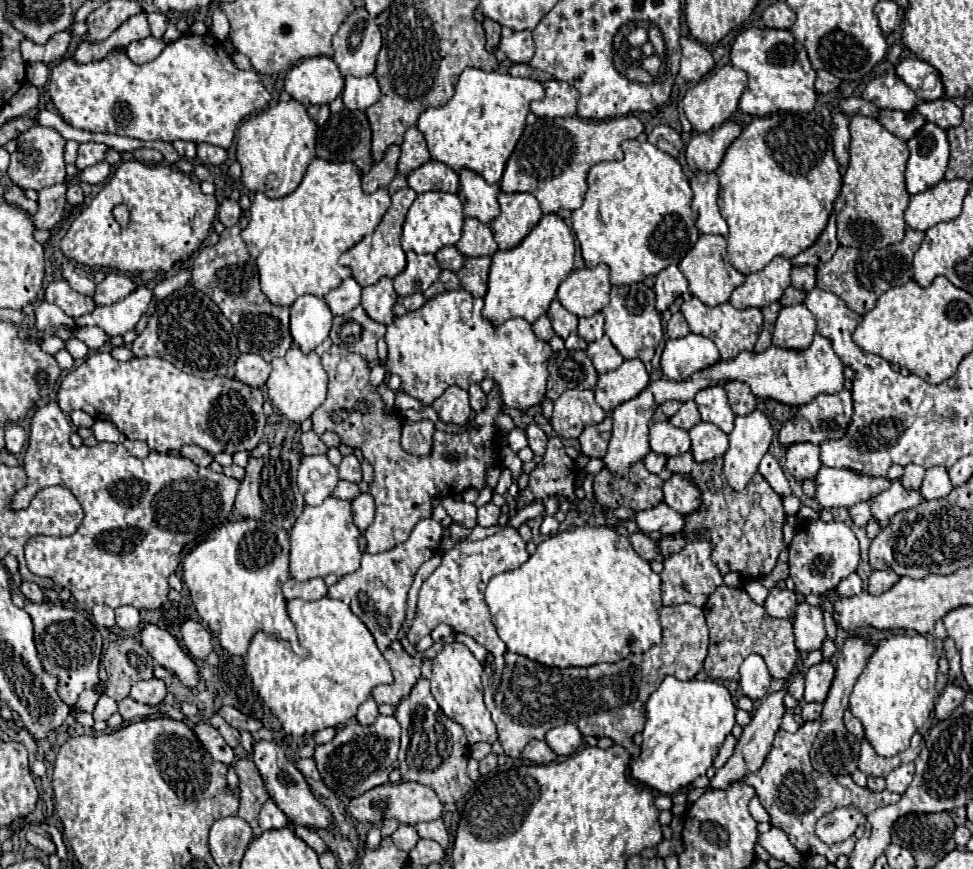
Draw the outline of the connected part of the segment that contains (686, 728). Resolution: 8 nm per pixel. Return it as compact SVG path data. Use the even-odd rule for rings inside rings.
M666 677L644 703L646 723L642 731L640 755L630 765L632 779L656 789L662 795L674 795L696 777L706 775L720 745L732 731L736 705L728 689L712 679L680 681Z

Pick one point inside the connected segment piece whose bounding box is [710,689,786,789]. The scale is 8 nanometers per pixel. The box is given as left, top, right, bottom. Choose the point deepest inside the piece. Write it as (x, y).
(756, 739)

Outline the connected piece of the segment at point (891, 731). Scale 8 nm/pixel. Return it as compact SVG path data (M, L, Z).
M894 633L876 643L874 653L868 657L864 671L860 673L854 691L850 695L850 711L864 727L864 739L874 747L876 755L880 757L894 757L896 753L904 751L910 745L912 735L926 723L934 709L934 701L938 691L934 687L938 673L938 653L934 649L932 639L924 635L908 635L908 633Z

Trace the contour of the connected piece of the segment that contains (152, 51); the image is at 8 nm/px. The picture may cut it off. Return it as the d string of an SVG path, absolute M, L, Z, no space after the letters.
M146 37L144 41L134 41L132 45L126 47L126 53L128 57L134 61L134 63L148 63L152 59L156 59L162 49L164 49L164 41L162 39L154 39L154 37Z

